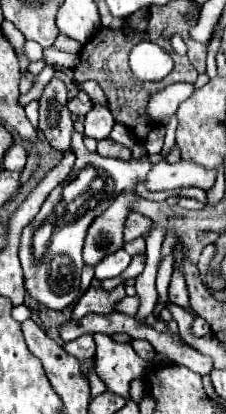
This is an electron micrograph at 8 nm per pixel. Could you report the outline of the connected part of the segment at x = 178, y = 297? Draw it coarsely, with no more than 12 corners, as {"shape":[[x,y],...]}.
{"shape":[[174,269],[168,297],[174,305],[188,311],[186,291],[182,271]]}

